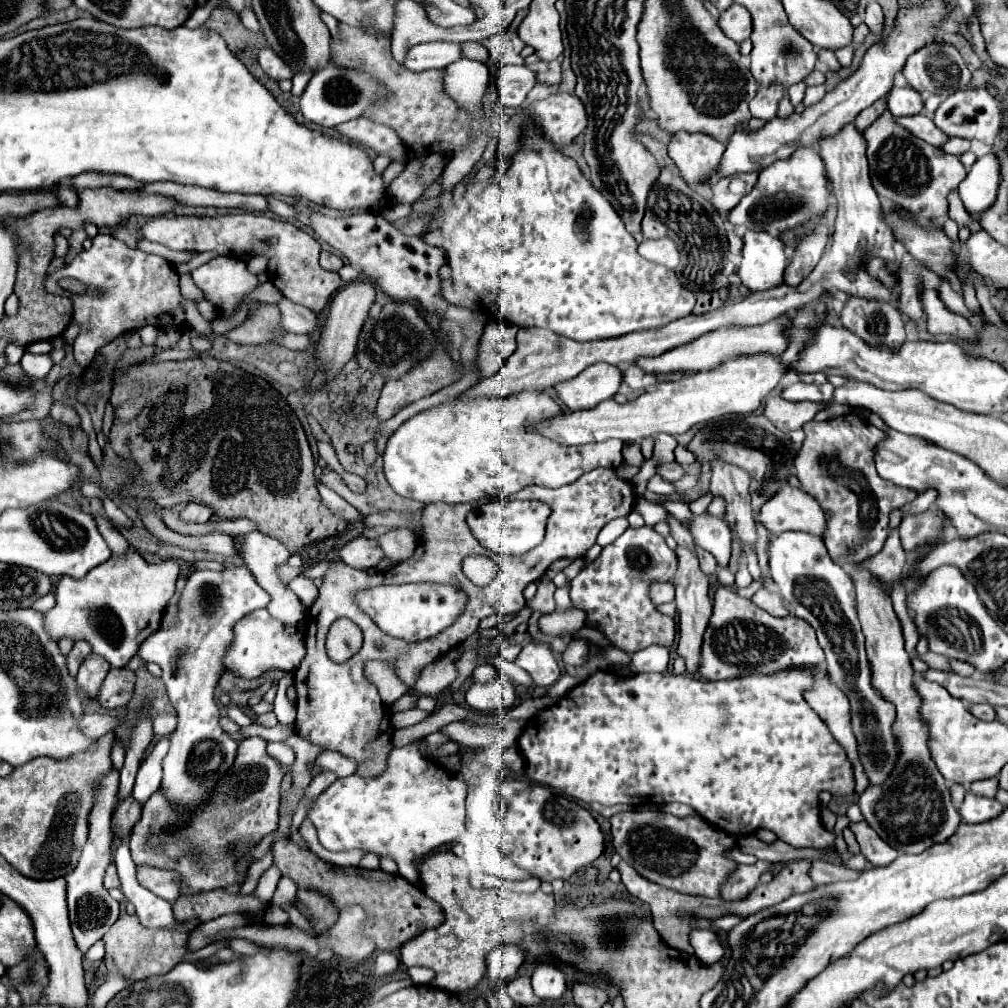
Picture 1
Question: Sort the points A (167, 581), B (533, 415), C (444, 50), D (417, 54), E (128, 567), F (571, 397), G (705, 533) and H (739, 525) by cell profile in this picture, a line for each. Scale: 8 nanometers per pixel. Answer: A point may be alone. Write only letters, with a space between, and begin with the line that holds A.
A E
B
C D
F
G
H

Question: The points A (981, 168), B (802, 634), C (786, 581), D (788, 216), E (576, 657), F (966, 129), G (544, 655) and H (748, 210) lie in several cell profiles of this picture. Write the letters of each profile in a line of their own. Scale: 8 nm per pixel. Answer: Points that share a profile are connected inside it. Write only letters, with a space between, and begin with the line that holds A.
A
B
C
D H
E
F
G

